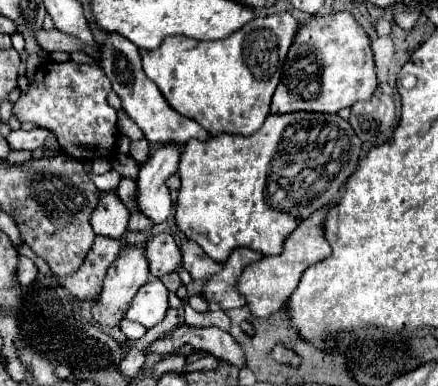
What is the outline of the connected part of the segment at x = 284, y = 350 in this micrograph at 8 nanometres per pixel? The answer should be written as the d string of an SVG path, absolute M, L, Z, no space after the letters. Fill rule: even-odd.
M277 344L273 350L271 350L271 356L281 362L281 364L289 364L289 366L299 366L301 364L301 358L297 356L297 352L293 352L291 348L283 346L283 344Z

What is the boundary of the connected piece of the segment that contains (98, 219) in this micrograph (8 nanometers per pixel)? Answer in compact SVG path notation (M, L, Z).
M103 192L101 204L93 212L91 218L91 228L97 236L107 236L121 240L125 230L127 230L127 220L129 220L129 210L127 206L117 198L115 192Z

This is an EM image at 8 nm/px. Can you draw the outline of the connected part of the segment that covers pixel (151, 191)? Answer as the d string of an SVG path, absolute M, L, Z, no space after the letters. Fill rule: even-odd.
M167 144L141 166L137 178L139 210L151 220L153 226L165 222L171 214L169 192L175 194L179 190L179 176L175 174L177 164L179 164L179 146Z

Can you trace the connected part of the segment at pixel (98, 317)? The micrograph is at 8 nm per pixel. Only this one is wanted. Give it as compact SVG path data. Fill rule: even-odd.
M123 248L121 254L117 256L117 260L109 266L103 288L99 298L93 302L91 306L91 316L95 322L99 322L105 328L119 328L121 320L125 318L125 312L129 310L129 304L133 300L133 296L137 294L137 290L149 282L149 264L145 260L145 252L143 248Z

